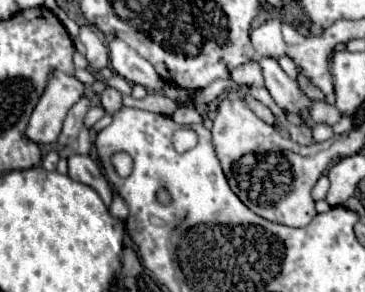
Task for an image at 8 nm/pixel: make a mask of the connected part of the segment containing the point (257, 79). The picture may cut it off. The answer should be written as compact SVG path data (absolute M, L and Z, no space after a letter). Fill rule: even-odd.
M257 61L243 63L237 69L233 69L233 81L237 85L253 85L253 87L263 87L263 73Z

